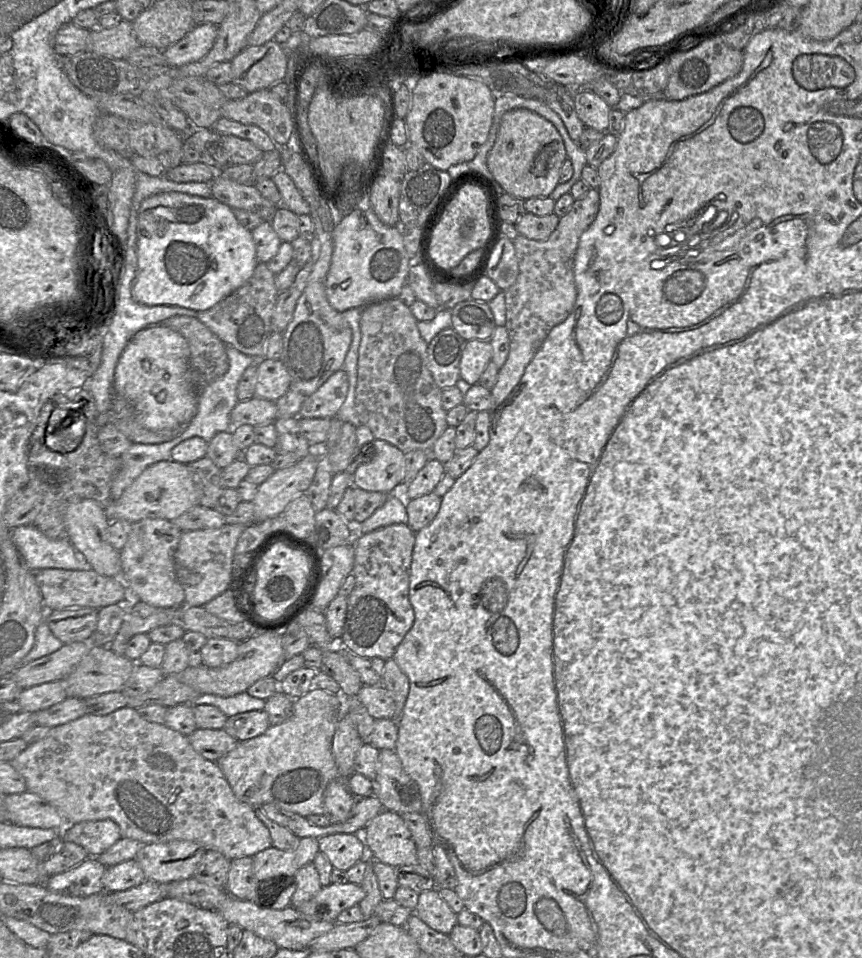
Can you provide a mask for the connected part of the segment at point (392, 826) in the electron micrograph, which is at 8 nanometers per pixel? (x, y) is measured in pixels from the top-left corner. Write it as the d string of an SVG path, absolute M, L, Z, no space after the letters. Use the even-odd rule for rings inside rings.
M383 809L362 833L368 854L392 867L414 865L418 849L403 817Z

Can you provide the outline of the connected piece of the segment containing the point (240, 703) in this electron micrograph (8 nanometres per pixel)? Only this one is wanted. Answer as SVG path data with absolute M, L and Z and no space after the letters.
M242 692L233 696L219 696L215 694L200 694L193 705L206 704L219 708L227 717L252 710L261 711L265 708L266 700L256 698Z

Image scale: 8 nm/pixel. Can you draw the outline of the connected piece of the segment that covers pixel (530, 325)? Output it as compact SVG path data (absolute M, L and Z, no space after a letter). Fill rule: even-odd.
M590 188L583 198L574 201L570 210L559 219L551 235L543 241L519 234L513 239L519 274L512 286L504 291L509 353L491 389L492 409L499 406L518 385L528 364L542 346L553 327L571 313L577 297L574 279L574 256L582 233L595 220L599 211L598 189Z

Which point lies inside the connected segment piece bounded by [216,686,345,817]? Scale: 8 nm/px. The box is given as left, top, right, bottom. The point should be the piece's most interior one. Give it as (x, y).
(290, 765)

